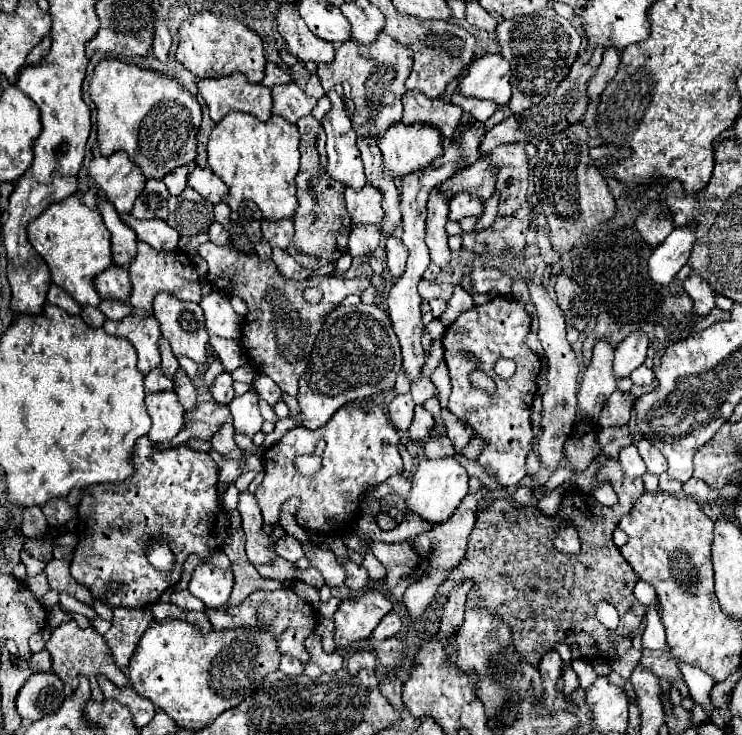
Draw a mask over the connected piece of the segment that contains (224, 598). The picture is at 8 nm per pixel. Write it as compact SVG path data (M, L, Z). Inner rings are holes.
M202 562L194 568L188 582L188 590L210 608L220 608L228 602L232 592L232 570L222 570L210 562Z

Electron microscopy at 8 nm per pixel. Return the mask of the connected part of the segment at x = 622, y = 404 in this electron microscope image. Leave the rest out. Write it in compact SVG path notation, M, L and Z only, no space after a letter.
M616 390L604 404L604 410L600 412L600 428L608 426L624 426L630 420L630 410L632 410L632 394Z

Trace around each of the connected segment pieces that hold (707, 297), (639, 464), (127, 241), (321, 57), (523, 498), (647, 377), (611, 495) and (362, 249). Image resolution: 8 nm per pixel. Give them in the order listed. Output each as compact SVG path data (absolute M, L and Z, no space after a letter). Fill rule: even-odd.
M692 274L684 280L682 284L684 292L692 298L692 312L696 316L708 316L714 308L716 308L716 302L714 302L714 296L716 292L708 286L708 282L704 282L704 278L700 278L698 274Z
M634 444L620 450L620 462L622 462L622 468L628 476L642 476L646 472L642 456L638 454L638 448Z
M98 196L98 210L102 214L106 228L112 234L112 238L110 238L112 260L114 260L114 264L126 268L132 262L132 258L136 256L136 234L132 234L132 230L128 230L128 226L124 226L124 222L120 222L118 212L106 198Z
M284 2L276 10L278 32L284 38L288 52L304 62L328 64L334 60L334 44L316 38L300 18L294 2Z
M518 486L514 492L514 502L518 506L532 506L534 504L534 492L530 486Z
M640 366L640 368L636 368L636 370L630 374L630 378L632 378L632 382L638 384L638 386L650 386L650 384L654 382L654 372L652 372L650 368L646 368L646 366Z
M598 482L599 486L592 492L592 496L600 502L600 504L608 507L612 507L618 504L618 496L612 488L610 482L605 483Z
M354 226L350 232L348 254L350 256L372 254L378 248L378 242L380 242L378 226Z

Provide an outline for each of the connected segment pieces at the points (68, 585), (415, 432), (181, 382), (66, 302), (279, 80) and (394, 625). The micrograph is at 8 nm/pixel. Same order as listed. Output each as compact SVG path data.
M52 560L46 564L44 568L48 580L50 580L50 586L58 592L70 592L74 594L80 602L86 602L90 604L90 590L86 586L82 586L80 582L76 582L72 576L70 576L70 564L66 560Z
M416 406L414 408L414 420L412 420L412 426L408 428L408 434L412 440L422 440L430 434L434 426L434 418L432 414L424 408L424 406Z
M180 368L180 374L176 376L174 392L178 394L178 400L186 410L192 410L196 406L196 388L194 388L192 380L186 376L186 372L182 368Z
M52 284L48 290L48 302L54 306L60 306L68 314L80 314L80 304L66 290L60 290L60 286L56 284Z
M272 62L266 64L264 80L262 80L262 84L264 84L266 88L272 88L272 86L276 86L276 84L288 84L288 82L292 82L290 74L286 74L284 70L280 70L280 68L278 68L276 64L272 64Z
M390 612L390 614L386 614L386 616L380 620L380 624L374 628L372 638L374 638L374 640L388 640L388 638L392 638L400 628L402 628L400 616L398 616L396 612Z

